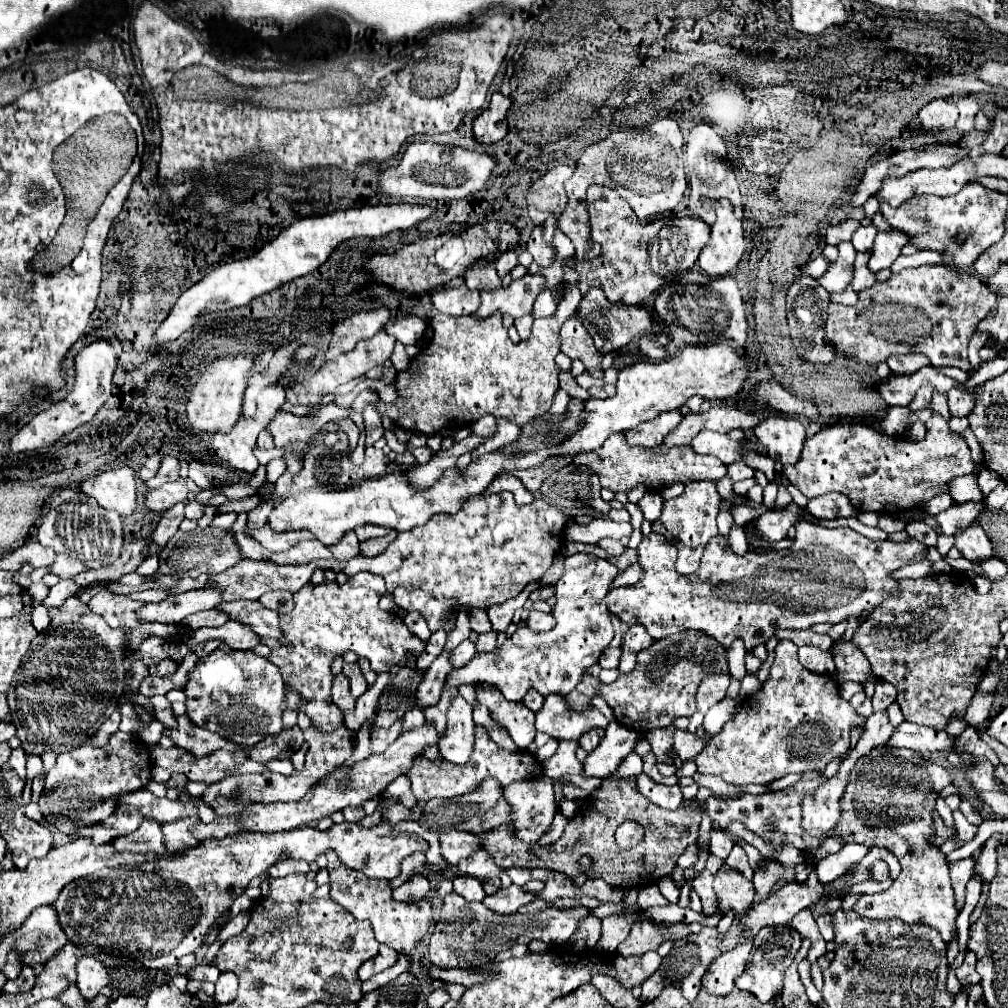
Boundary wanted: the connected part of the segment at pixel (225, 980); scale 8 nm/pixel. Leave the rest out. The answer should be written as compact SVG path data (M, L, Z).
M220 973L220 979L216 981L216 1001L222 1003L230 1003L236 995L238 989L238 979L232 973Z

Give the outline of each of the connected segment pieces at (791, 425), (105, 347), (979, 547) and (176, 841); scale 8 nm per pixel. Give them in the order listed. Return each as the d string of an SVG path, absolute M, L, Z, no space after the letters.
M766 417L754 427L756 439L766 447L766 455L782 465L794 465L800 459L806 427L798 419Z
M96 341L90 347L86 347L76 357L76 381L72 393L58 403L52 403L50 409L38 413L28 425L24 425L12 439L10 439L10 451L22 453L22 451L34 451L48 445L54 445L64 435L72 433L76 427L88 423L94 419L98 409L104 405L104 401L112 393L112 375L116 371L116 353L106 341Z
M972 523L968 529L956 533L956 549L962 553L962 557L974 563L994 557L992 543L978 523Z
M180 819L178 823L166 823L166 827L162 827L164 845L168 853L176 857L180 851L198 845L194 835L190 835L190 827L194 827L194 823L198 823L198 819Z

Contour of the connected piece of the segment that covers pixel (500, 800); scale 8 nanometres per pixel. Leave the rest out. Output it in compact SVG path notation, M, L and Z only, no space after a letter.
M486 779L486 783L482 783L482 787L478 787L478 791L472 791L470 795L462 795L452 801L442 801L442 799L428 801L423 807L422 814L424 814L424 829L434 833L452 831L452 829L482 833L506 823L506 819L510 817L510 805L504 801L502 787L498 787L494 779Z

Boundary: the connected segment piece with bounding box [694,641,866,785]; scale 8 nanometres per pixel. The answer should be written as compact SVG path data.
M780 641L776 649L776 659L770 669L768 681L758 693L744 699L740 711L726 723L726 727L710 739L706 751L698 755L698 773L718 775L732 785L766 785L788 773L824 771L826 765L838 757L844 757L850 749L850 733L866 723L866 717L858 715L854 707L838 695L838 683L832 675L818 675L808 671L798 661L798 647L790 641Z

